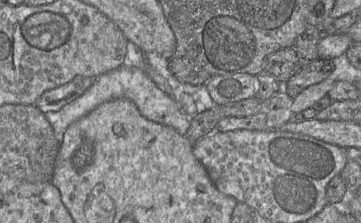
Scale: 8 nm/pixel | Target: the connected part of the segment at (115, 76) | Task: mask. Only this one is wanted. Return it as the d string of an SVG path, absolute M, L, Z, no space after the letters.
M127 64L96 77L93 84L82 95L58 111L45 113L45 117L53 128L56 139L62 141L70 124L81 119L100 104L114 98L126 98L132 101L145 118L172 127L180 135L185 136L188 132L191 119L183 112L175 99L163 92L143 69Z

